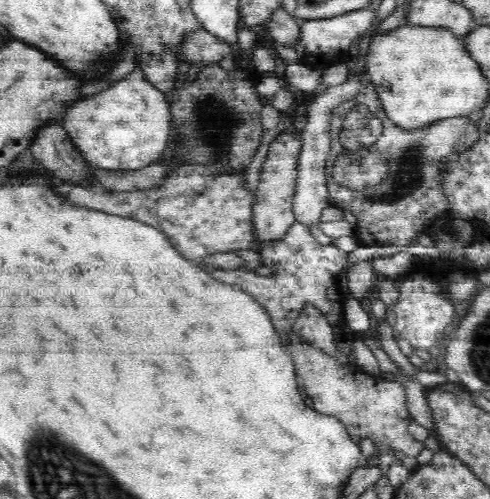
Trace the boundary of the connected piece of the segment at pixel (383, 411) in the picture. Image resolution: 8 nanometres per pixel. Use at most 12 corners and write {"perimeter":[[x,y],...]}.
{"perimeter":[[303,343],[286,348],[311,408],[417,457],[406,388]]}

